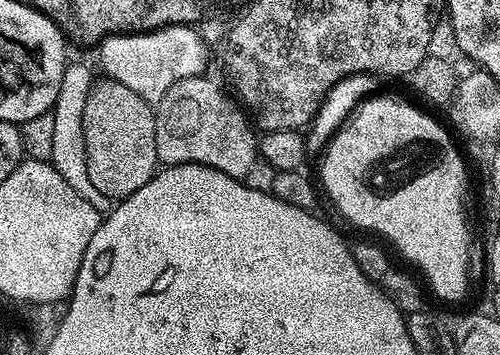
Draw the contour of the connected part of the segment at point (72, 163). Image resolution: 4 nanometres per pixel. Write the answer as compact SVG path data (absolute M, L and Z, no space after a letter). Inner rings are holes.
M67 62L64 69L64 81L60 81L60 93L56 97L53 105L54 129L52 132L52 157L49 163L55 167L57 173L64 177L76 191L97 208L99 212L109 213L114 210L115 200L104 197L100 189L96 189L96 184L92 182L90 168L92 166L91 148L86 146L86 130L84 129L84 105L88 105L88 97L92 90L90 83L90 71L82 63Z

